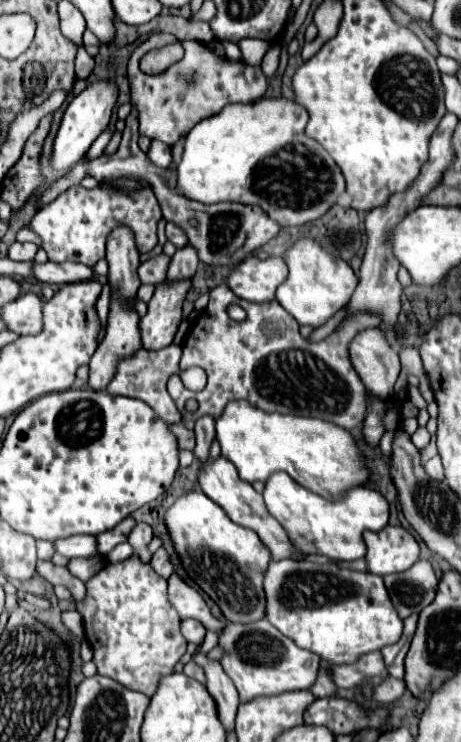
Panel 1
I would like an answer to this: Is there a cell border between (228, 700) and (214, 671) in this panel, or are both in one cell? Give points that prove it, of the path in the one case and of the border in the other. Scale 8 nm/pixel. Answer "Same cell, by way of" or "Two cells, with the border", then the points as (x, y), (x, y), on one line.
Same cell, by way of (224, 681)

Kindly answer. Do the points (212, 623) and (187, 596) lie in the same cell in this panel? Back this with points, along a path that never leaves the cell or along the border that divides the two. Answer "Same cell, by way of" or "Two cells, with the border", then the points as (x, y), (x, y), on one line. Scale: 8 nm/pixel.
Same cell, by way of (202, 616)

